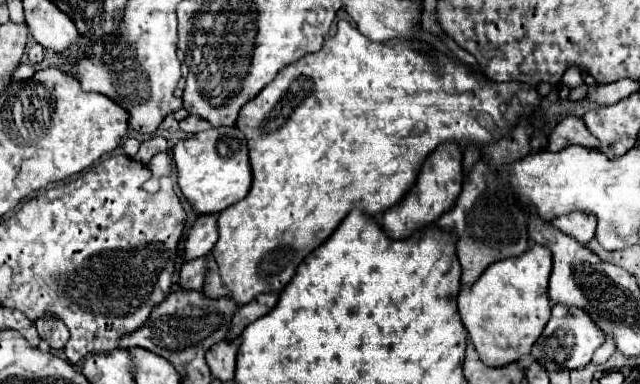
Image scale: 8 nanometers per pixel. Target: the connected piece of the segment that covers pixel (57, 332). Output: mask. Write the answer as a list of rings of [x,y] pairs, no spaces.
[[[44,316],[36,320],[36,328],[38,328],[38,336],[44,342],[48,342],[52,348],[62,348],[68,340],[68,328],[64,326],[64,322],[60,322],[54,316]]]

